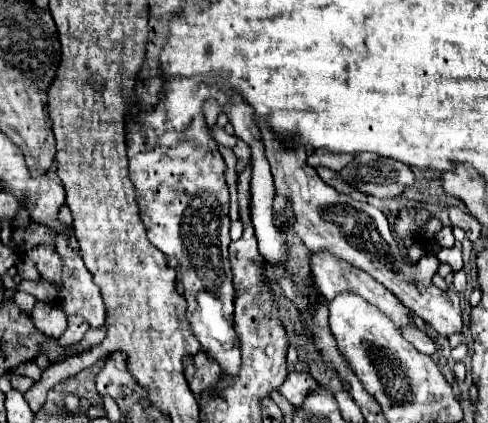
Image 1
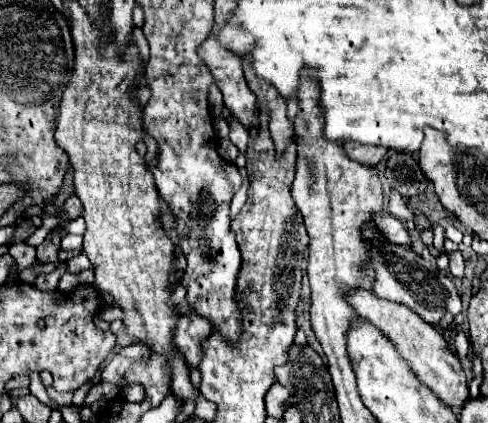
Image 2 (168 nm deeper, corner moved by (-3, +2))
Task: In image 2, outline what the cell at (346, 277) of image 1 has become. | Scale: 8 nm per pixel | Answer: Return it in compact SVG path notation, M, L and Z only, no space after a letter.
M365 288L347 290L345 300L353 306L353 310L359 316L371 320L397 346L401 356L405 356L409 366L415 370L417 378L423 384L427 384L447 406L465 404L465 400L469 396L469 388L467 388L467 378L461 370L459 358L451 354L449 344L443 340L443 336L431 324L425 324L425 320L421 320L411 308L405 308L403 304L393 304L391 300L379 298L377 294L369 292Z

